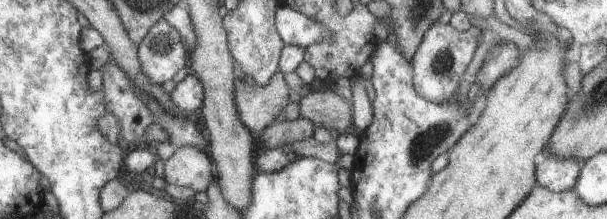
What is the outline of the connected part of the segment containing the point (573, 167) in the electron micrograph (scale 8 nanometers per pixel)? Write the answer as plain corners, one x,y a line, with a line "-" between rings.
540,157
538,161
538,185
553,192
574,189
582,164
574,158
559,160
555,157

